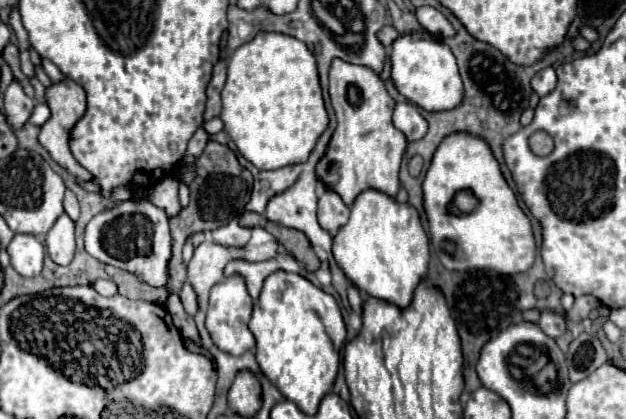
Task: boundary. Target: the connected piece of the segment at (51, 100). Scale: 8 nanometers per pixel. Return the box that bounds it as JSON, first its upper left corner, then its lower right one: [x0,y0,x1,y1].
[38,78,94,180]

